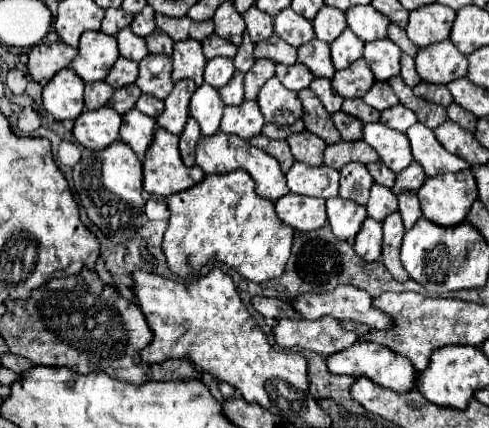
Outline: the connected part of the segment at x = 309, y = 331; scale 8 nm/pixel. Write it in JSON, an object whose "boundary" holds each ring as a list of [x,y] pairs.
{"boundary":[[[322,317],[322,321],[306,319],[276,319],[274,339],[280,347],[302,347],[324,357],[338,353],[358,341],[358,335],[344,331],[334,317]]]}

